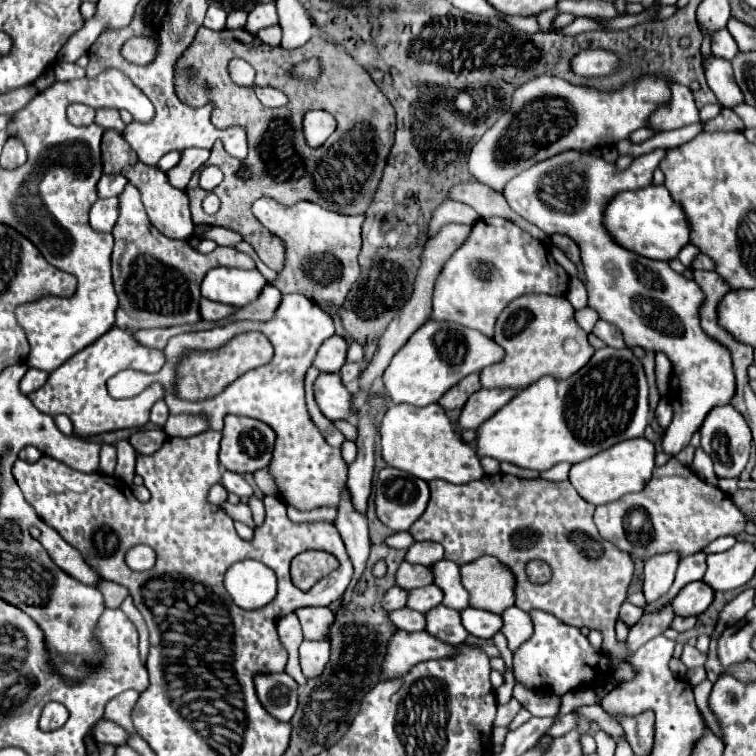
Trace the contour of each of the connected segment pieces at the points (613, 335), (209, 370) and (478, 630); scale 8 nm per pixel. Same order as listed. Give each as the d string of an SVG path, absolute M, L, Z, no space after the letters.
M599 320L599 322L595 324L595 328L593 328L593 334L595 334L597 338L601 338L601 340L603 340L607 346L611 346L611 348L625 348L621 330L619 330L617 326L613 326L613 324L607 324L607 322Z
M261 332L239 334L229 344L213 352L189 352L189 356L185 356L185 360L177 368L179 374L177 394L183 400L205 400L217 396L219 392L225 390L225 386L229 386L241 374L267 364L271 358L273 358L273 346Z
M467 608L465 612L461 612L463 618L463 626L469 634L477 636L477 638L493 638L501 626L503 626L503 618L499 614L487 612L487 610L477 610L477 608Z

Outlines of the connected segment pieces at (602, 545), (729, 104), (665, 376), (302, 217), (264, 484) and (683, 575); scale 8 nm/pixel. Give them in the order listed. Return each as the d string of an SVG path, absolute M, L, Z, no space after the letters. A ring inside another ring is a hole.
M495 474L495 476L485 476L483 480L477 480L477 482L469 482L469 484L451 484L451 482L445 482L445 480L431 480L429 482L429 488L431 488L431 500L429 500L429 506L425 510L425 514L409 528L409 534L415 538L415 542L423 542L423 540L433 540L433 542L439 542L443 544L445 548L445 554L449 560L457 562L459 566L463 564L469 564L473 560L477 560L479 556L495 556L499 558L505 566L509 566L515 576L517 576L517 608L521 610L543 610L543 612L549 612L553 614L555 618L563 620L565 624L571 624L571 626L577 626L577 628L583 628L587 626L589 630L599 630L601 636L603 636L603 644L601 644L601 652L607 656L607 658L619 658L623 660L625 658L625 644L619 644L617 638L615 638L615 622L617 622L617 614L619 614L619 608L621 608L621 602L625 602L627 598L627 588L631 584L631 578L633 578L633 560L627 552L619 550L615 544L603 540L593 524L593 512L595 512L595 506L585 502L577 490L571 486L569 480L563 480L563 482L549 482L549 480L543 480L543 478L535 478L535 480L523 480L523 478L517 478L517 476L511 476L511 474ZM531 560L543 560L551 566L551 580L545 582L545 584L533 584L525 572L525 566L527 562Z
M711 54L703 62L703 70L705 70L705 78L707 78L709 88L715 92L717 100L725 108L733 108L735 104L743 102L741 90L737 88L735 80L733 80L733 70L731 70L731 62L729 60Z
M661 352L655 354L655 380L657 380L657 390L659 390L659 396L661 398L667 394L670 377L671 364L669 364L669 358L663 356Z
M259 198L253 204L253 214L269 232L285 242L287 262L275 282L275 288L283 294L297 292L313 302L331 302L341 306L361 274L357 256L361 250L361 224L365 216L335 214L313 202L283 206L273 198Z
M267 468L255 472L253 476L255 476L255 484L259 486L259 490L261 490L263 494L273 494L273 496L277 496L277 488L275 488L275 484L271 482L271 474L269 474Z
M697 552L697 554L693 554L693 556L685 556L685 558L681 560L679 568L677 568L677 576L675 576L675 582L673 582L673 586L669 588L669 592L663 594L659 600L647 604L647 606L643 608L643 612L645 612L645 614L659 612L661 608L667 606L667 602L671 602L671 600L677 596L677 592L679 592L685 584L695 582L695 580L701 580L703 574L705 574L705 558L707 558L707 556L705 556L703 552Z

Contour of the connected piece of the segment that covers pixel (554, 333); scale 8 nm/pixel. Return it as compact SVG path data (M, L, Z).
M525 294L513 300L495 322L495 342L505 350L501 362L481 370L483 388L525 388L541 376L565 378L583 368L595 348L587 342L587 332L577 324L575 310L565 296Z

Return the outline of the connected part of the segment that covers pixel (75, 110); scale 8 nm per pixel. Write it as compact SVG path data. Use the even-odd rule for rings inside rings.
M71 104L67 108L67 116L73 126L89 126L95 122L95 110L85 104Z

